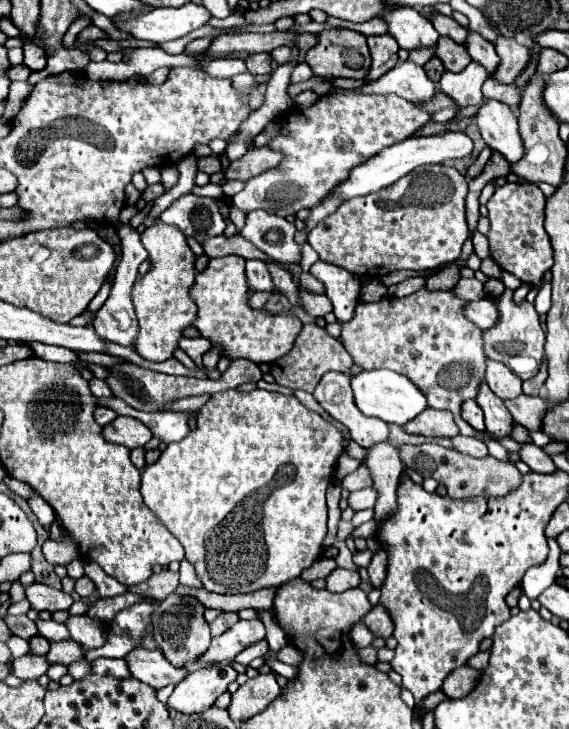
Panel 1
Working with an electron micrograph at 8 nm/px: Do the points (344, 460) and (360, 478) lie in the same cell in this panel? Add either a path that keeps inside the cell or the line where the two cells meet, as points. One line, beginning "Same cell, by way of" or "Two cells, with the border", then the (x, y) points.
Two cells, with the border (341, 481), (346, 475), (353, 473), (363, 464)

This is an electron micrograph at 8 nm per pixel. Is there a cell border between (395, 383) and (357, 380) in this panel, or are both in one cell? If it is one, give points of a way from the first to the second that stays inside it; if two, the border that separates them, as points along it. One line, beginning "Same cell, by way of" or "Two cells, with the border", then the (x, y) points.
Same cell, by way of (369, 382)

